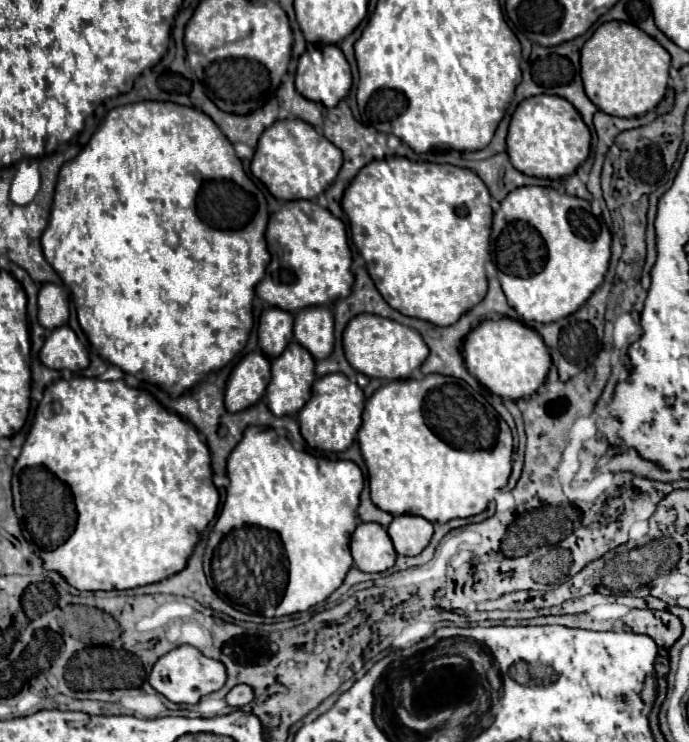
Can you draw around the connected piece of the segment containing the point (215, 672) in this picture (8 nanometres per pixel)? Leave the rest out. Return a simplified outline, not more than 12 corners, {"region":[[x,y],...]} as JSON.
{"region":[[182,645],[162,655],[150,685],[174,703],[222,689],[226,667]]}

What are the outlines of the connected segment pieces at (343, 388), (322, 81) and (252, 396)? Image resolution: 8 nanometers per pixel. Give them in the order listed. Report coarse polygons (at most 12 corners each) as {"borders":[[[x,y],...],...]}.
{"borders":[[[344,373],[318,377],[298,413],[314,449],[344,451],[364,393]],[[310,45],[298,59],[296,91],[334,107],[352,87],[338,45]],[[248,353],[226,383],[226,409],[254,405],[270,383],[270,359]]]}

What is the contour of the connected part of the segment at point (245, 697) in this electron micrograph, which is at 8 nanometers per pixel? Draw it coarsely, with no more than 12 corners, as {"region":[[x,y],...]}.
{"region":[[236,685],[226,695],[226,703],[242,707],[254,699],[252,687]]}

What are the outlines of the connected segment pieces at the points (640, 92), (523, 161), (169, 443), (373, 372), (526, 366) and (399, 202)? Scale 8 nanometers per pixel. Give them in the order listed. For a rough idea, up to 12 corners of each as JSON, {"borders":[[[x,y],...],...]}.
{"borders":[[[632,23],[580,51],[588,99],[636,117],[660,103],[670,55]],[[566,99],[516,107],[506,145],[518,171],[572,175],[590,131]],[[124,379],[46,387],[15,513],[78,591],[186,567],[220,495]],[[356,315],[342,343],[350,365],[408,379],[428,357],[418,331]],[[508,317],[464,339],[466,369],[506,399],[532,395],[550,353]],[[370,161],[342,209],[386,303],[440,327],[486,297],[468,169]]]}

